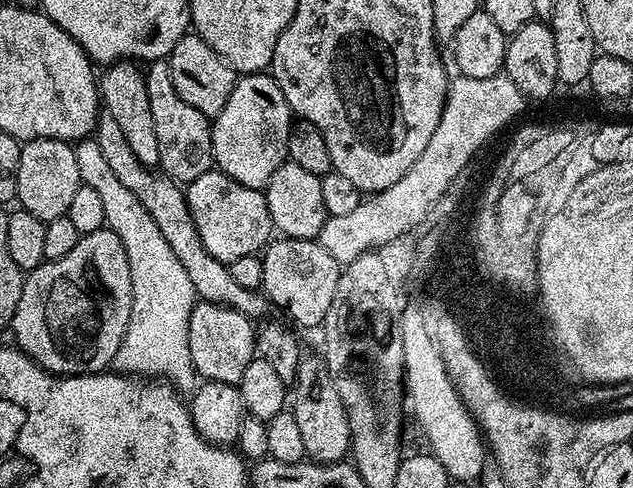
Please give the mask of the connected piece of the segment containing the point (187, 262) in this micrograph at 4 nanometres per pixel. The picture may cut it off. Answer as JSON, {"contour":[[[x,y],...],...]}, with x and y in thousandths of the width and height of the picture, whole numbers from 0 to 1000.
{"contour":[[[163,225],[156,234],[145,281],[158,297],[158,314],[164,314],[164,330],[171,330],[171,340],[190,369],[190,379],[196,379],[196,387],[202,387],[218,406],[240,453],[246,453],[246,469],[259,477],[259,494],[265,494],[272,518],[278,518],[278,535],[291,543],[291,559],[297,559],[297,570],[303,574],[308,607],[329,621],[346,621],[373,633],[398,658],[412,656],[412,645],[419,641],[420,629],[423,631],[419,602],[373,584],[362,545],[341,535],[341,527],[335,527],[335,518],[322,510],[322,494],[316,494],[316,477],[310,477],[310,453],[303,453],[303,436],[297,428],[292,389],[254,348],[231,342],[227,330],[221,330],[221,322],[215,322],[215,314],[202,305],[202,287],[196,283],[188,252],[177,242],[177,232]]]}

